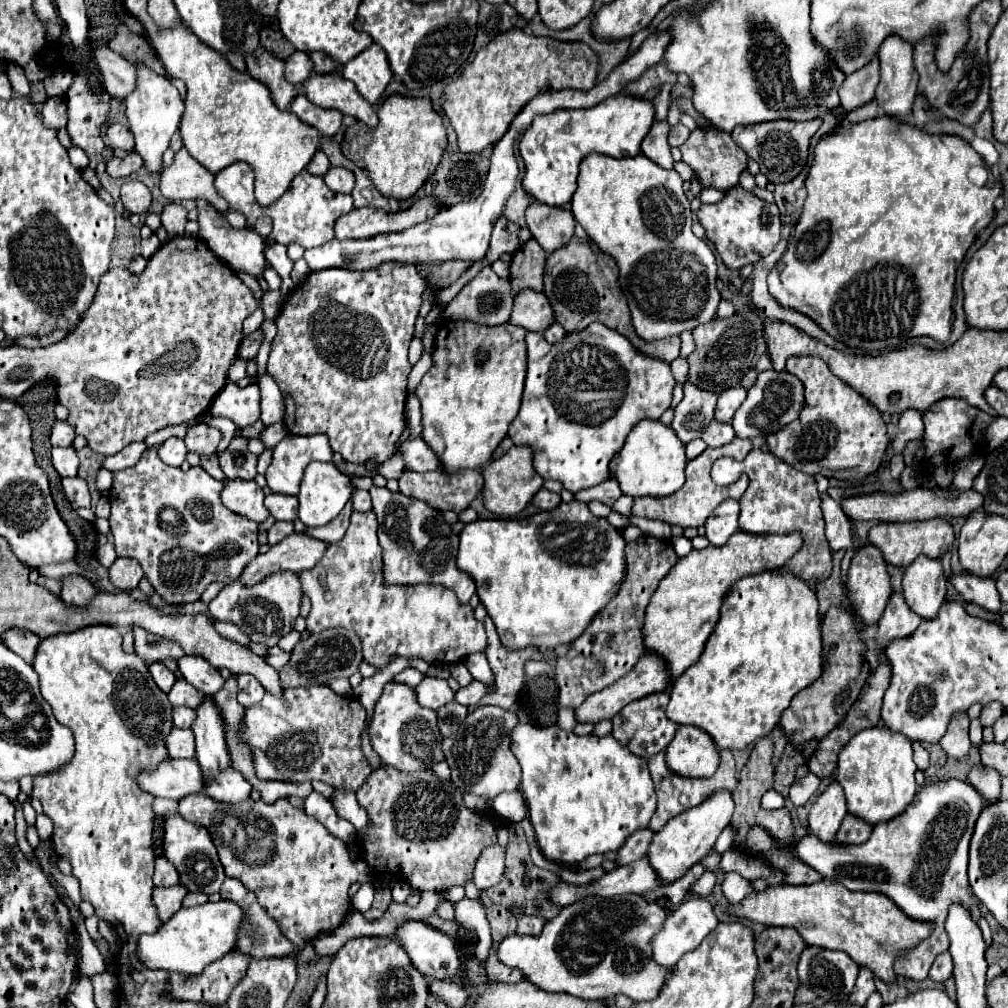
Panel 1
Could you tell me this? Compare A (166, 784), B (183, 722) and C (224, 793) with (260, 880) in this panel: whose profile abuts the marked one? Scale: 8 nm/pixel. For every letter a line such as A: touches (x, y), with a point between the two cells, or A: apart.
A: touches (190, 794)
B: apart
C: touches (223, 802)

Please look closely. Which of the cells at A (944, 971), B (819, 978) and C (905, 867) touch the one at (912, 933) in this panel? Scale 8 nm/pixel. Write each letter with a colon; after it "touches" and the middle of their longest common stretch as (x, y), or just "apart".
A: apart
B: touches (837, 949)
C: touches (894, 905)

